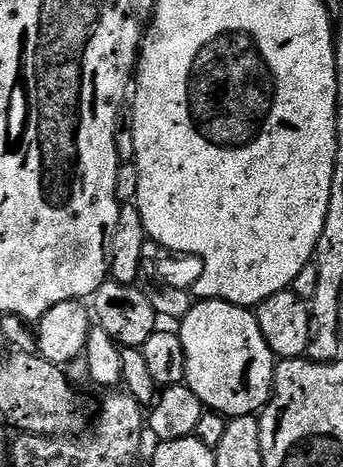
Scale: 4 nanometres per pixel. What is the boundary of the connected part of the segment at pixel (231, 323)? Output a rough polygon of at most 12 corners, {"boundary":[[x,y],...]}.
{"boundary":[[192,303],[177,331],[204,409],[262,413],[277,358],[252,309]]}

